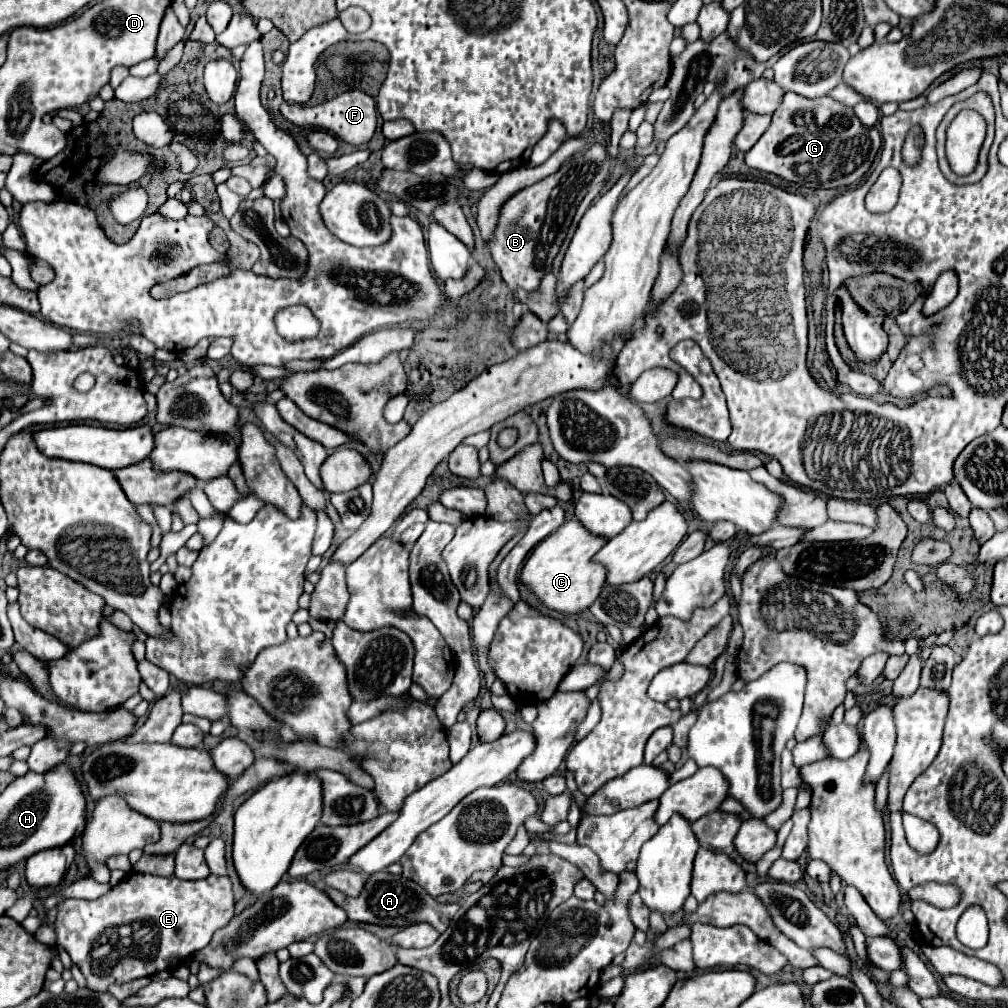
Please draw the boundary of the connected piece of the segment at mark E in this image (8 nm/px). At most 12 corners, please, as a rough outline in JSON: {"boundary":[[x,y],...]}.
{"boundary":[[133,872],[57,904],[87,988],[175,970],[235,914],[231,880]]}

